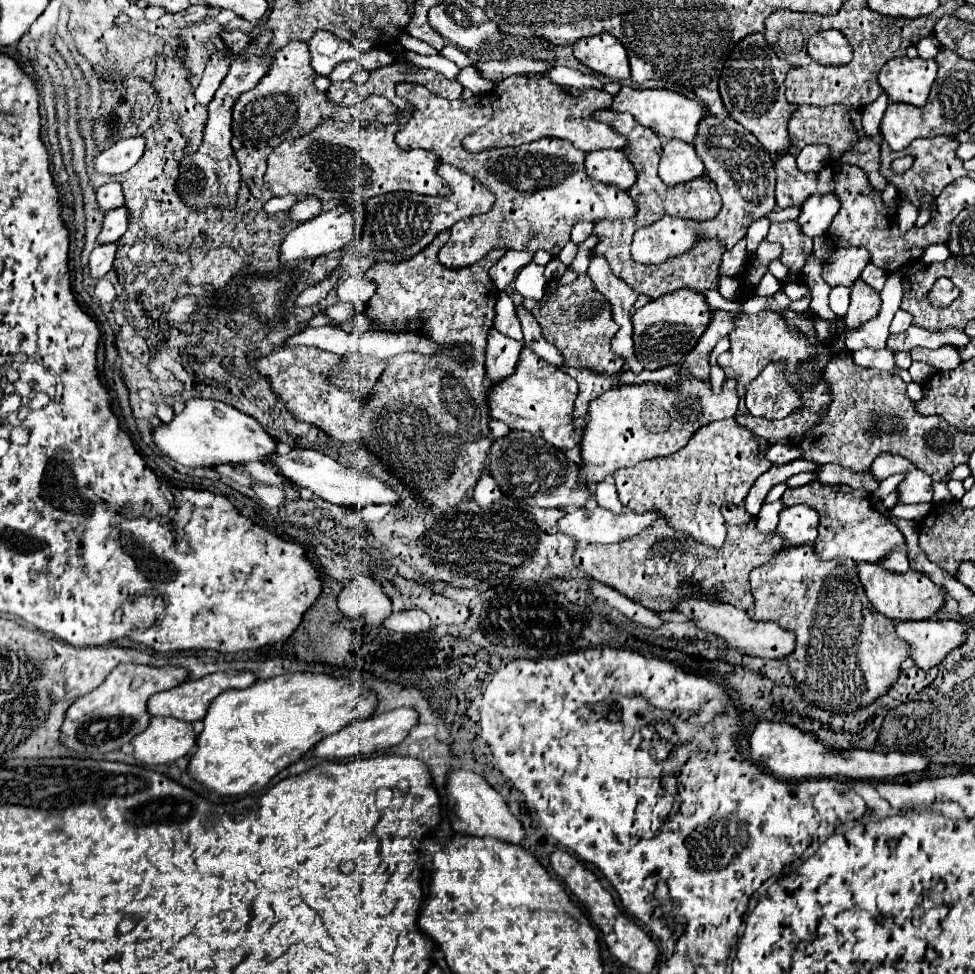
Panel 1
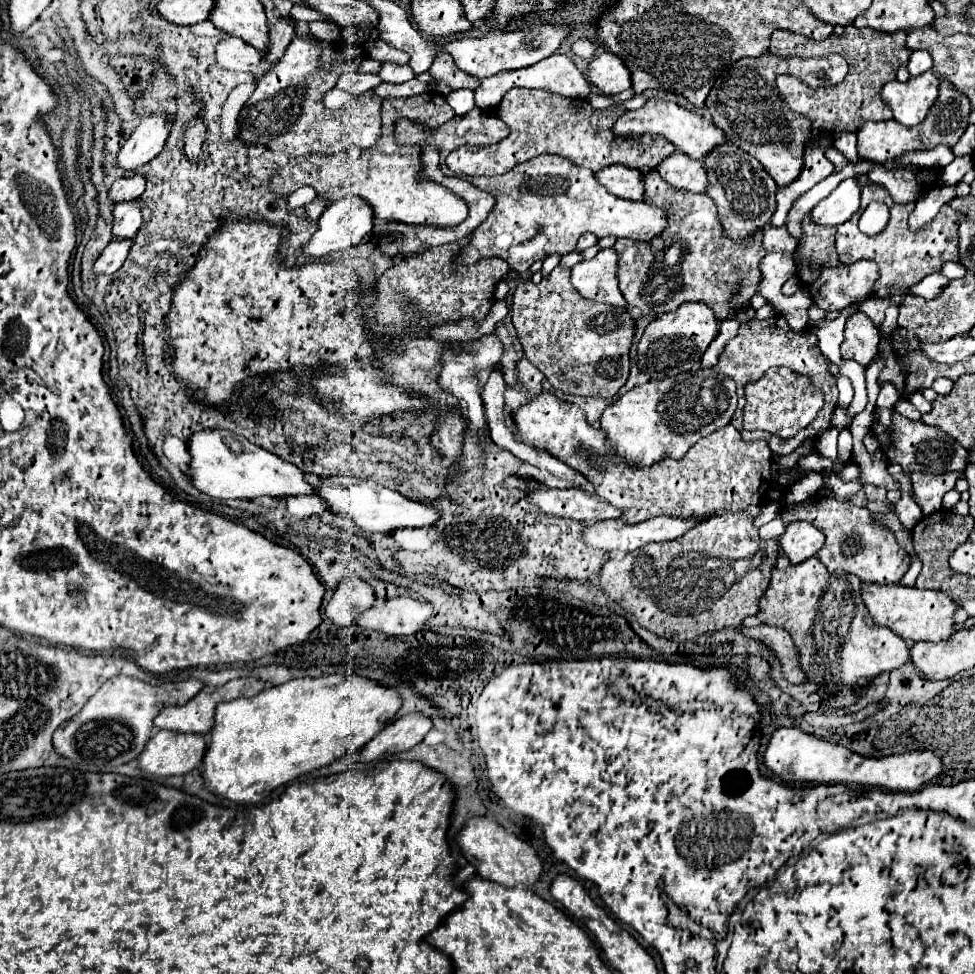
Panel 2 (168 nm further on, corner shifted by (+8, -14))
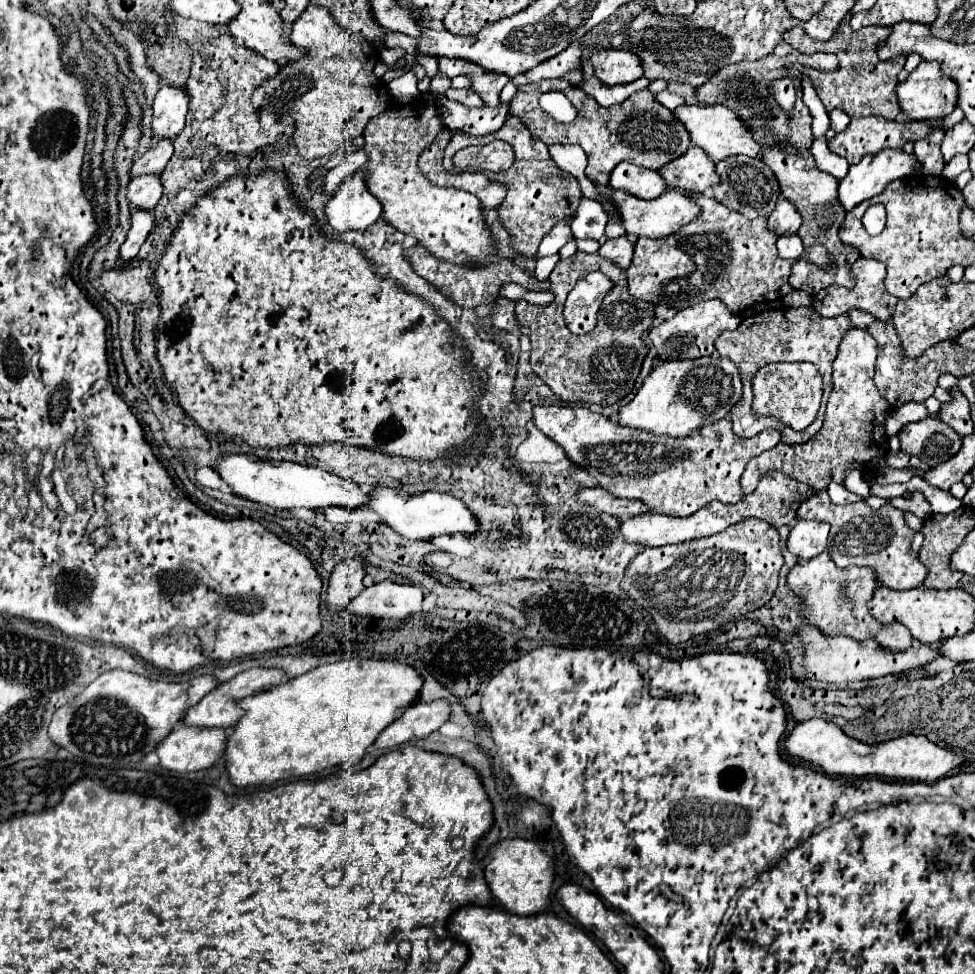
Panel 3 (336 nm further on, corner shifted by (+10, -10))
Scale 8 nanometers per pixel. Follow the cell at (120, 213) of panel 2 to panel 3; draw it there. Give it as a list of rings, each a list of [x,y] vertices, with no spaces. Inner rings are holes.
[[[160,174],[134,178],[134,180],[130,180],[128,190],[126,190],[126,198],[128,198],[130,206],[136,210],[154,210],[160,196],[162,196]]]

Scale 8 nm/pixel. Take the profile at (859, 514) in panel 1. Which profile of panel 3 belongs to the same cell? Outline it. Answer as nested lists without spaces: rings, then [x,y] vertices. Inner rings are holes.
[[[816,492],[804,500],[796,512],[800,520],[818,520],[830,524],[830,542],[828,554],[838,568],[848,566],[866,566],[876,572],[876,578],[882,586],[894,590],[908,590],[922,584],[926,578],[926,568],[916,554],[910,552],[910,542],[914,532],[906,526],[902,510],[886,502],[882,508],[872,510],[866,502],[836,506],[830,502],[826,492]]]

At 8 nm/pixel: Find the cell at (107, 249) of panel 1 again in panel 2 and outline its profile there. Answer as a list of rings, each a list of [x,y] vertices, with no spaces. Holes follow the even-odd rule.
[[[120,238],[120,240],[114,240],[112,242],[112,246],[108,246],[102,254],[100,254],[100,258],[96,260],[96,266],[94,266],[94,270],[98,272],[98,274],[114,274],[116,270],[120,270],[122,268],[122,264],[124,264],[124,260],[128,258],[128,250],[132,248],[132,240],[128,238]]]

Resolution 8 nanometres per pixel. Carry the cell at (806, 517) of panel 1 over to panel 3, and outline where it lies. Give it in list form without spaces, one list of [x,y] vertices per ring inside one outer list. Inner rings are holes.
[[[798,520],[796,526],[790,530],[786,546],[794,556],[798,556],[798,562],[804,564],[810,558],[814,558],[826,550],[828,530],[830,530],[830,526],[826,522]]]

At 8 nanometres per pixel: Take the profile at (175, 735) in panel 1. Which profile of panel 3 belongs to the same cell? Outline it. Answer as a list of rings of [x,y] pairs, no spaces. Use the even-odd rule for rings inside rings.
[[[180,724],[156,746],[160,766],[180,774],[204,770],[222,756],[226,736],[228,732],[224,728],[194,728]]]

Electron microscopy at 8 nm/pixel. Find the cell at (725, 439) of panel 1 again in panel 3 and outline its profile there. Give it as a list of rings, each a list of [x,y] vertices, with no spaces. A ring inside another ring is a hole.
[[[540,404],[534,406],[532,418],[534,418],[534,426],[542,430],[550,440],[554,440],[560,448],[564,448],[564,452],[574,464],[588,470],[600,488],[608,490],[616,498],[642,500],[650,512],[660,512],[670,516],[690,516],[712,500],[720,500],[724,504],[740,502],[744,498],[740,478],[746,470],[746,464],[754,456],[774,448],[780,442],[780,430],[764,430],[750,440],[738,438],[732,432],[732,422],[726,418],[714,422],[714,426],[704,426],[702,430],[694,430],[694,434],[688,434],[686,438],[658,438],[642,430],[622,428],[616,422],[608,420],[606,416],[594,414],[584,406]]]

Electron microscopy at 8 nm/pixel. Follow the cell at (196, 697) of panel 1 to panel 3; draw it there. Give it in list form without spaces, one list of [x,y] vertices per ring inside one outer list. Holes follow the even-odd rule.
[[[250,668],[246,672],[236,674],[232,680],[218,684],[218,688],[214,688],[212,692],[208,692],[196,706],[188,708],[182,722],[186,726],[206,726],[206,728],[230,728],[234,726],[234,722],[242,716],[242,710],[238,710],[238,706],[234,704],[234,700],[268,690],[276,684],[280,684],[284,680],[284,672],[282,670],[274,670],[274,668]]]

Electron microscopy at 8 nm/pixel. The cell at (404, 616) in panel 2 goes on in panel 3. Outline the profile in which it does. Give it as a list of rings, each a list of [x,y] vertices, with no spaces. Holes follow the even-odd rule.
[[[380,582],[362,590],[362,594],[350,602],[350,612],[356,616],[406,620],[422,612],[422,598],[424,594],[418,586]]]

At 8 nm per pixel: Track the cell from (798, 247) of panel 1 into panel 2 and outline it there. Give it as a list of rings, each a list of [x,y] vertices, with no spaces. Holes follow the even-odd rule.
[[[764,226],[764,250],[766,252],[794,252],[798,246],[798,238],[794,238],[786,226]]]

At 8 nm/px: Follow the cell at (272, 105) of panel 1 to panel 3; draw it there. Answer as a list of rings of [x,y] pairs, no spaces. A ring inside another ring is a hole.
[[[308,6],[302,12],[302,18],[294,22],[290,42],[304,50],[304,54],[298,62],[286,62],[276,76],[262,82],[260,88],[264,90],[264,100],[258,112],[270,110],[278,122],[294,122],[296,132],[292,140],[304,160],[324,158],[346,146],[350,138],[362,136],[366,122],[392,102],[388,88],[384,86],[382,106],[382,82],[372,74],[378,50],[374,50],[360,34],[352,36],[344,26],[338,26],[338,22],[334,22],[326,10],[318,10],[318,6]]]

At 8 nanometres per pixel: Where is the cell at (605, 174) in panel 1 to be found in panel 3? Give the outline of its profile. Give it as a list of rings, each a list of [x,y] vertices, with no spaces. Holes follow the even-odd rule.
[[[620,162],[610,174],[610,186],[624,190],[636,198],[652,200],[666,190],[666,180],[656,170],[638,168],[628,162]]]

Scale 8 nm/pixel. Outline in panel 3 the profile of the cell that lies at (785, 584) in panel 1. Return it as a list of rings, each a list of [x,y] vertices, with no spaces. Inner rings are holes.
[[[822,552],[808,560],[806,564],[796,564],[788,576],[786,576],[788,588],[796,592],[796,596],[802,600],[802,616],[808,624],[822,630],[826,636],[848,636],[852,640],[864,642],[874,640],[884,650],[892,652],[904,652],[912,644],[912,634],[902,624],[880,624],[876,618],[870,616],[866,602],[870,600],[870,594],[878,586],[878,580],[874,578],[874,572],[870,568],[860,566],[848,566],[838,568],[828,552]]]

